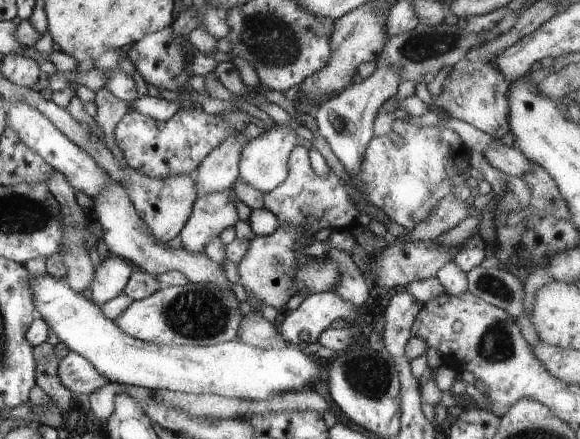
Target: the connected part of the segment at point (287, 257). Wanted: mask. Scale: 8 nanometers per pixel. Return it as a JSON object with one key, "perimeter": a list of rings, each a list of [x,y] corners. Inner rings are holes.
{"perimeter":[[[302,145],[297,146],[289,157],[289,174],[287,178],[271,192],[264,194],[264,208],[275,215],[279,221],[279,228],[269,236],[256,236],[251,242],[247,256],[237,265],[239,273],[238,284],[245,288],[248,294],[253,294],[259,302],[253,303],[253,308],[261,310],[261,306],[274,306],[281,312],[285,311],[287,301],[293,296],[295,270],[299,266],[299,258],[304,257],[301,250],[304,247],[311,246],[315,234],[323,228],[330,228],[331,231],[347,231],[352,226],[359,225],[359,216],[363,214],[359,210],[358,202],[355,202],[349,195],[349,187],[345,183],[341,183],[340,177],[333,171],[329,172],[329,176],[321,178],[317,176],[311,168],[308,149]]]}

